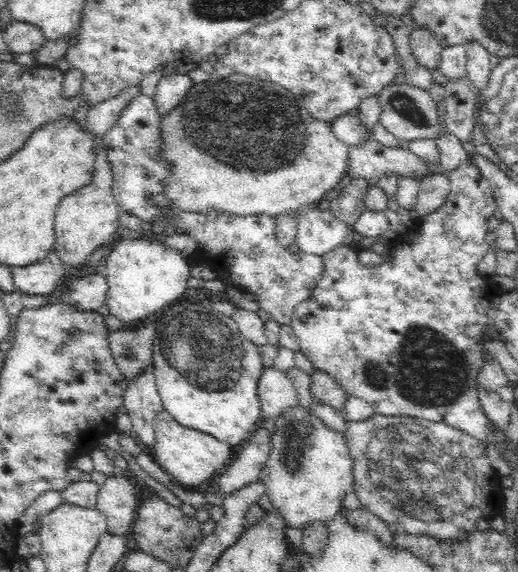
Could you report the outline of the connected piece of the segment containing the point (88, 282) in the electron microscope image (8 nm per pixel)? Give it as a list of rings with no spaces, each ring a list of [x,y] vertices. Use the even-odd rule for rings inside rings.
[[[98,273],[74,281],[65,301],[77,306],[80,310],[98,311],[106,304],[107,294],[106,276]]]

